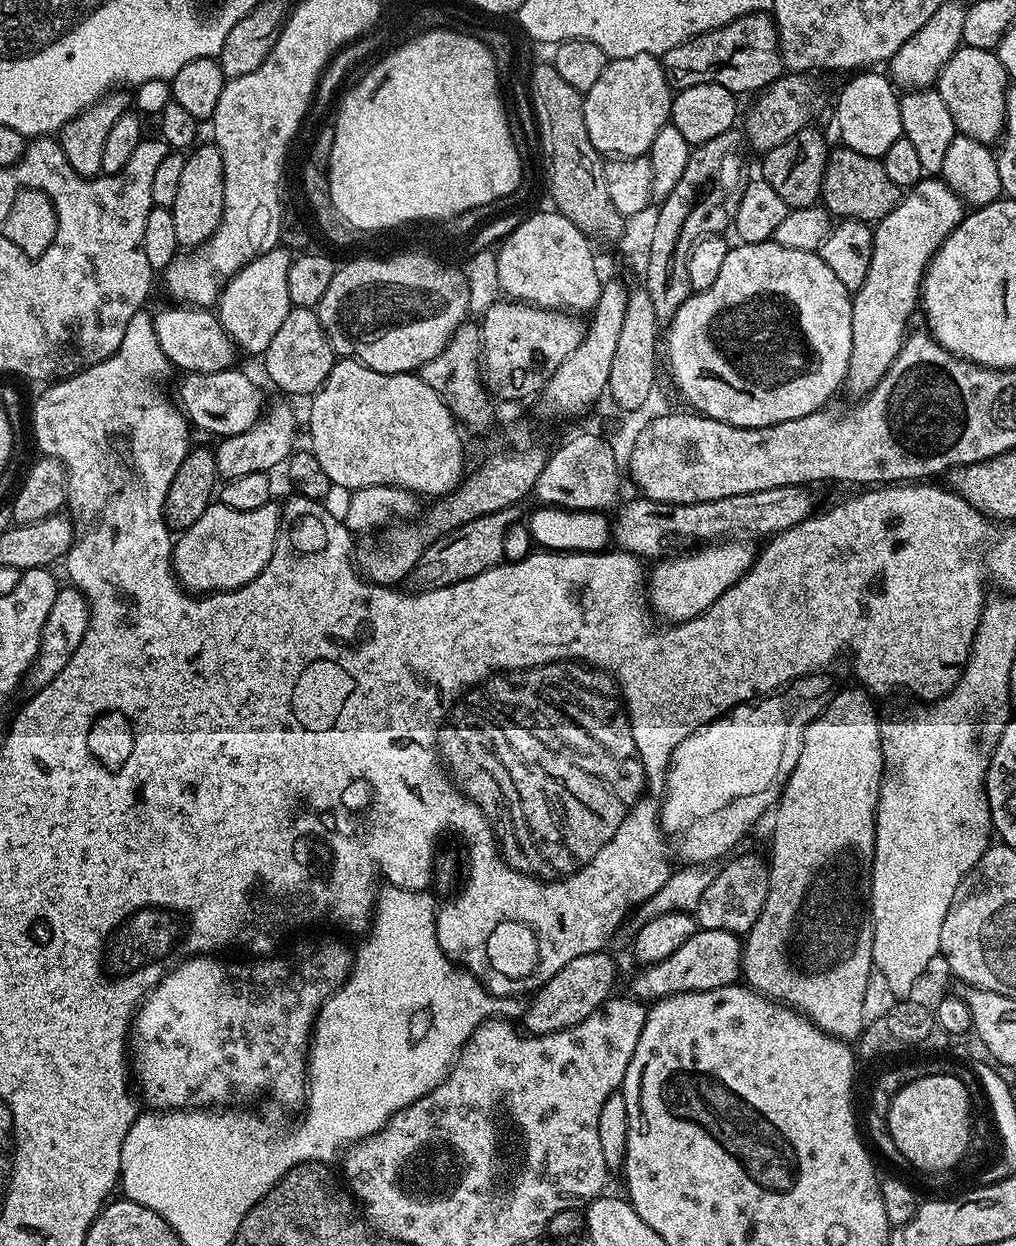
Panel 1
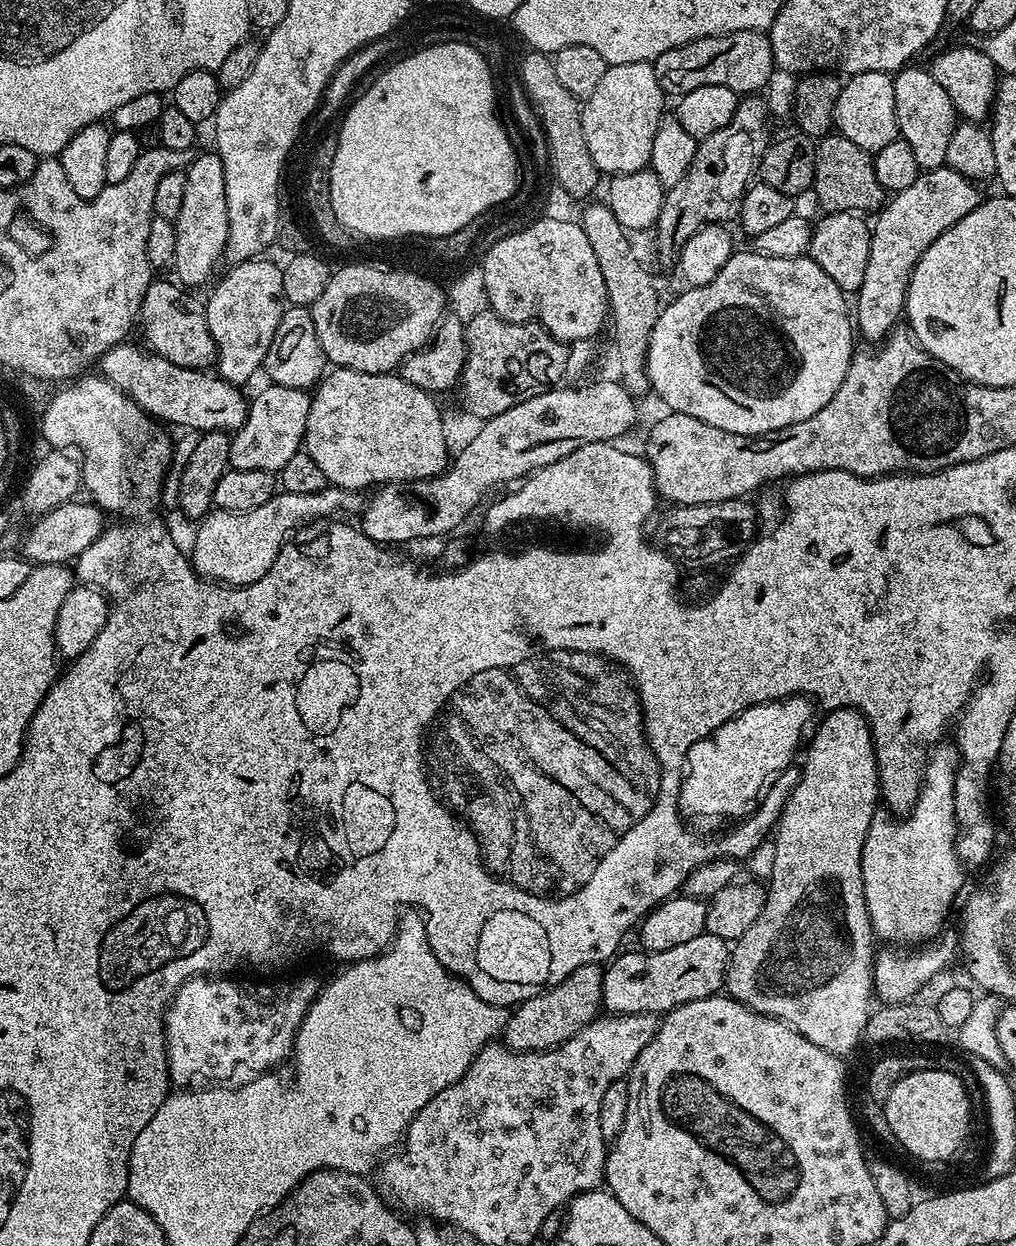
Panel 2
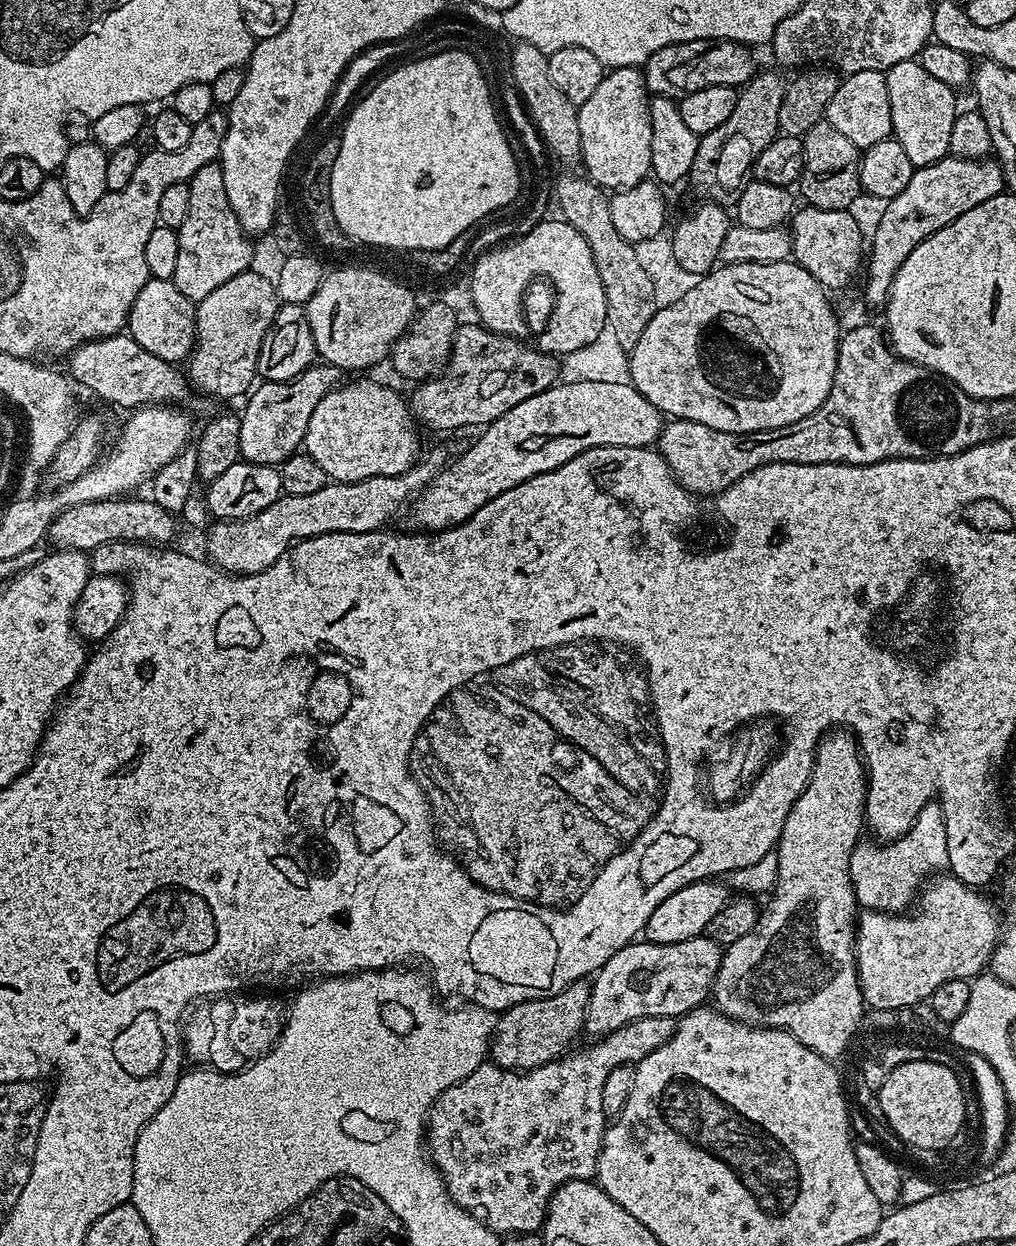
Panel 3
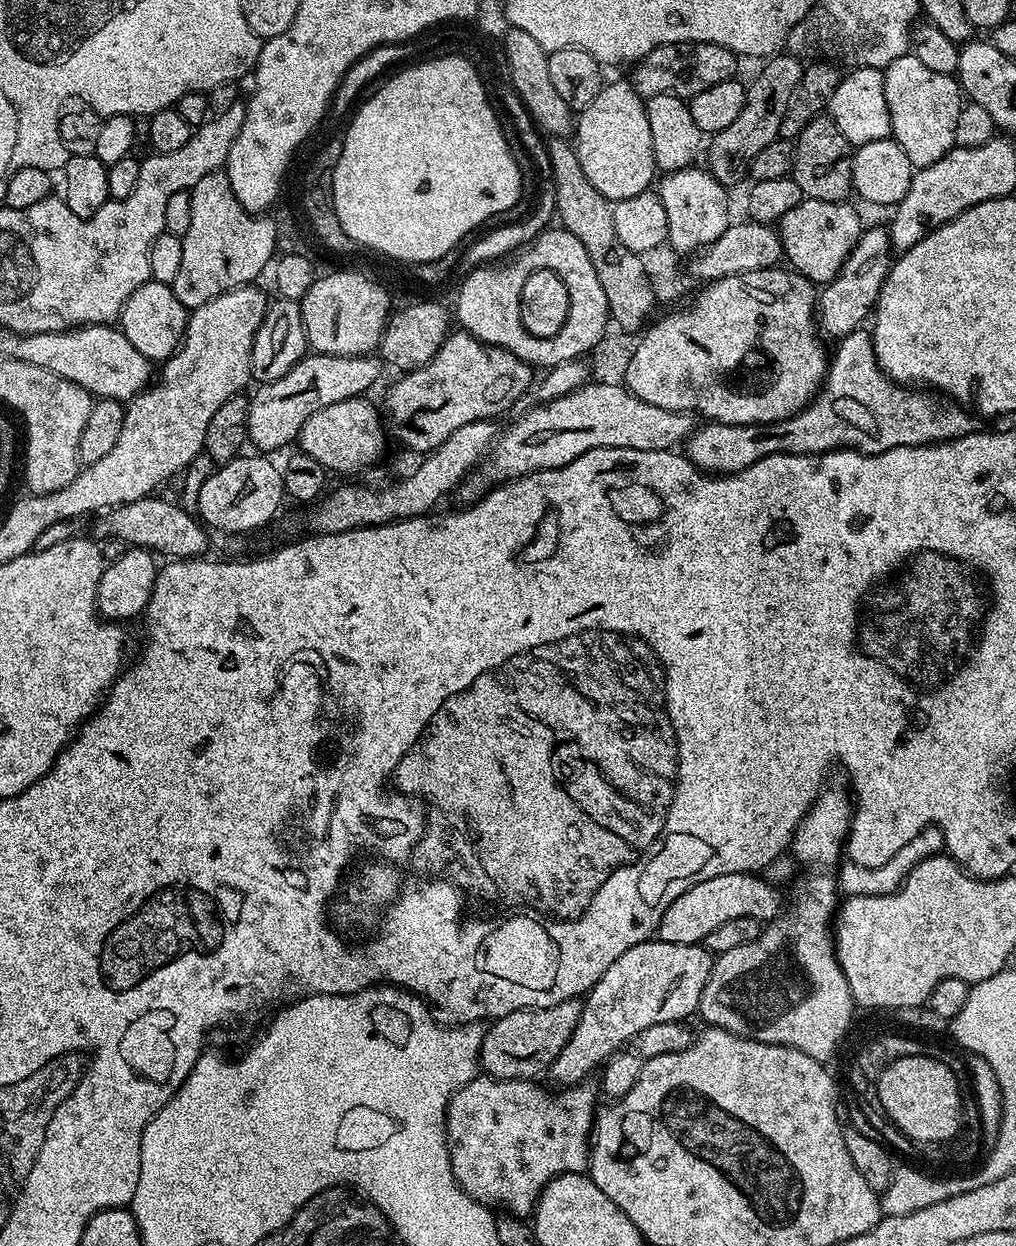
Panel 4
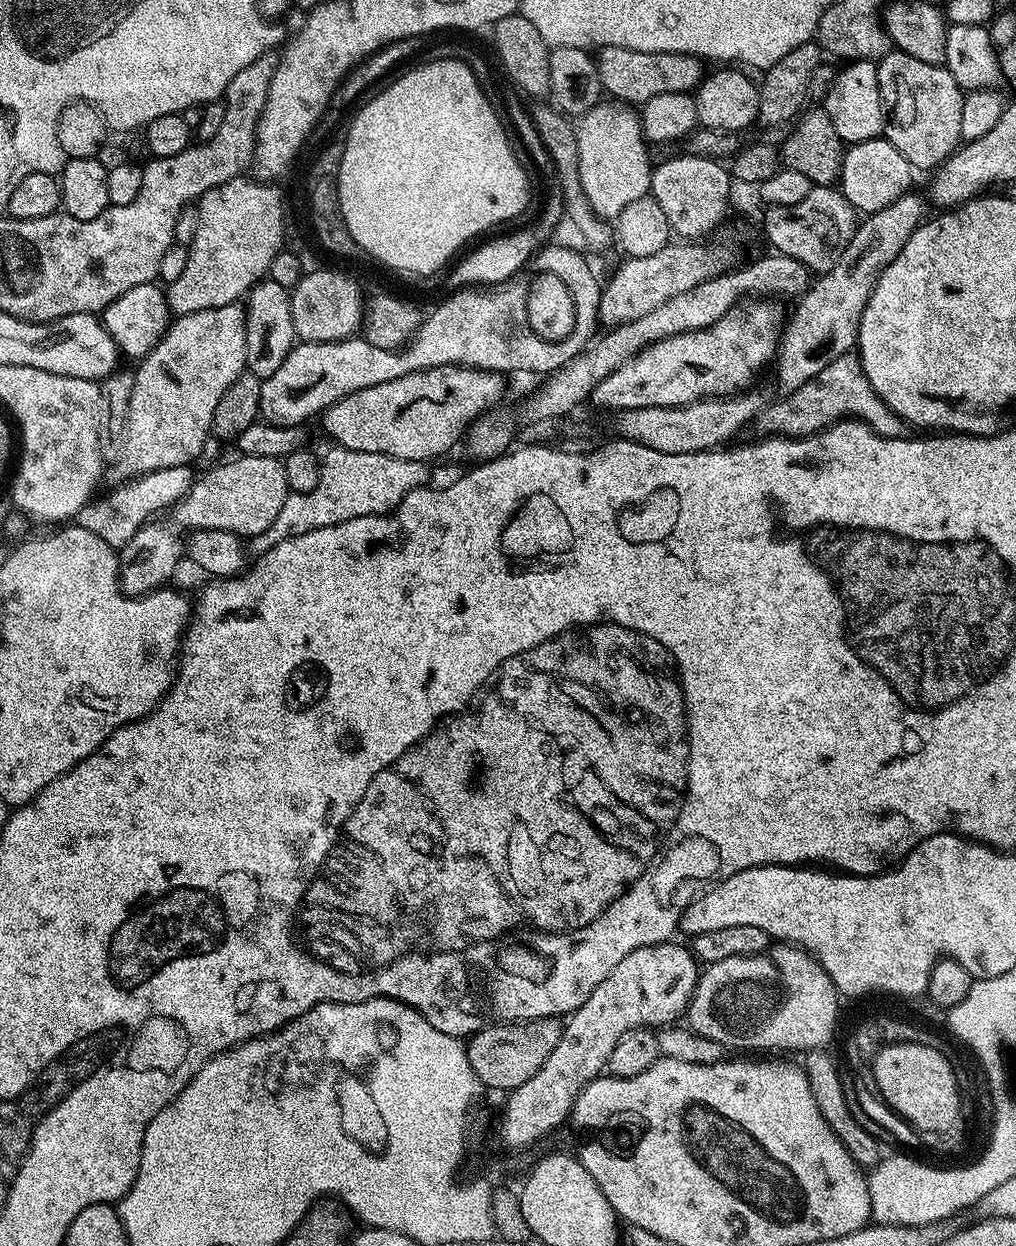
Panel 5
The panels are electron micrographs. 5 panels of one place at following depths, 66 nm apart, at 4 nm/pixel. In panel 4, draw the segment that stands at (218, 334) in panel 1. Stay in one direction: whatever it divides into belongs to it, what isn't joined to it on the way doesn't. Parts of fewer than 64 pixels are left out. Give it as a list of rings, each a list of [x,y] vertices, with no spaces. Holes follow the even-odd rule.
[[[151,279],[142,286],[138,286],[138,290],[134,290],[134,294],[130,294],[126,306],[120,312],[118,327],[126,338],[130,338],[130,343],[134,345],[134,350],[138,350],[138,354],[142,354],[153,362],[163,362],[169,360],[176,353],[176,349],[180,347],[180,341],[184,339],[184,331],[188,325],[189,315],[189,309],[184,308],[182,302],[178,302],[171,284],[163,284]]]

